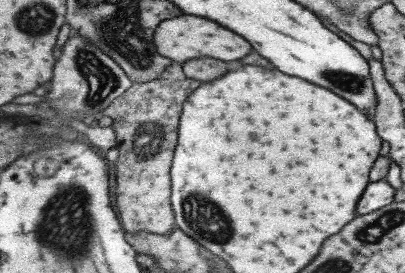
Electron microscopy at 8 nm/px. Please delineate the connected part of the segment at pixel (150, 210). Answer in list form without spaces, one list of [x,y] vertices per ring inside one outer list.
[[[174,62],[154,81],[133,82],[133,86],[103,112],[113,120],[118,140],[115,205],[123,226],[132,234],[147,231],[166,235],[176,230],[177,219],[170,205],[170,167],[178,145],[178,125],[184,103],[200,85],[200,81],[185,75],[182,65]]]

